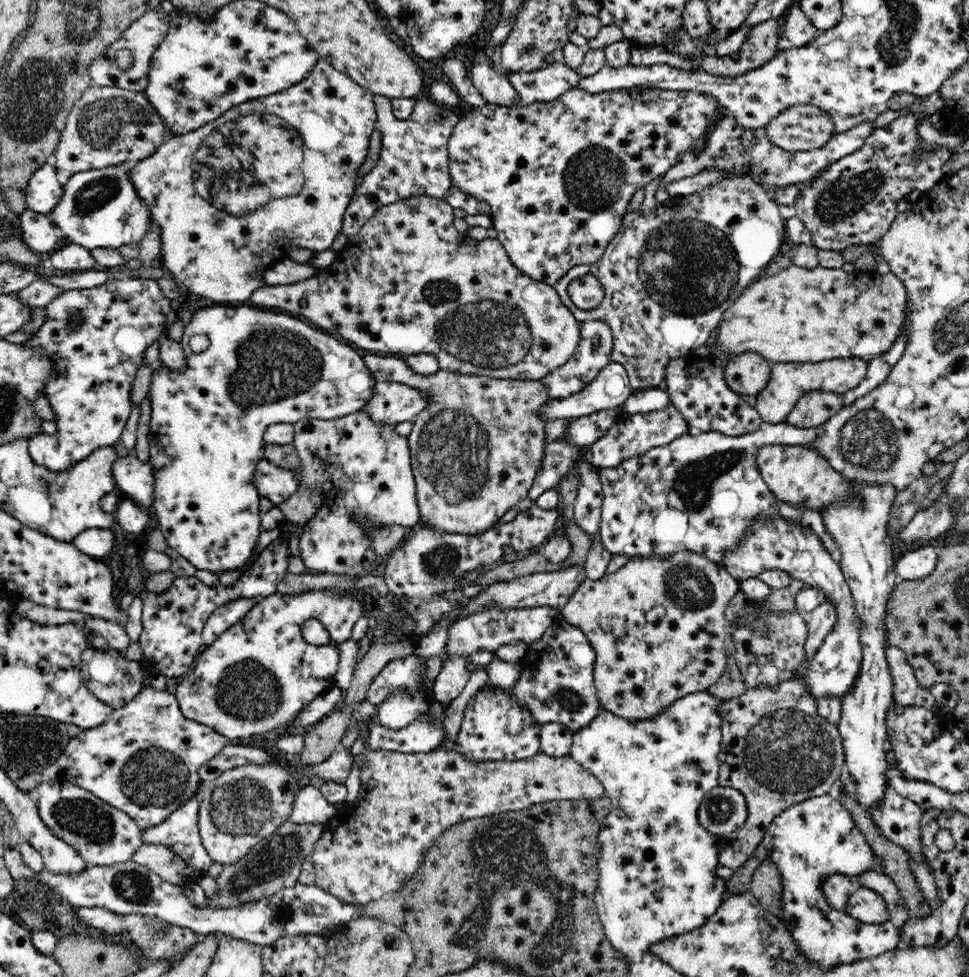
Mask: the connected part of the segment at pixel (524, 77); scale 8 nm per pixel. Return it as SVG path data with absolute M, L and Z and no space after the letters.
M557 62L542 70L511 74L507 78L518 94L520 107L556 100L564 92L576 88L582 80L578 70Z

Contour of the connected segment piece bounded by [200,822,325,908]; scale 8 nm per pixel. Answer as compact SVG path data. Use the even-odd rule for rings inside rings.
M286 822L283 826L280 826L274 834L270 837L263 838L256 846L253 846L252 850L238 860L234 864L223 865L223 870L218 875L216 883L218 883L218 894L216 896L206 896L204 904L200 907L220 907L228 908L238 906L248 901L258 901L265 896L278 892L281 888L290 888L298 883L300 864L304 861L304 858L309 858L312 854L313 846L317 840L321 837L325 826L317 824L298 825L292 822Z

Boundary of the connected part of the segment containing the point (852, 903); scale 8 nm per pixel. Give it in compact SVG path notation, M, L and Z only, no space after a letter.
M866 887L854 890L846 902L846 913L866 925L889 924L889 910L884 897Z

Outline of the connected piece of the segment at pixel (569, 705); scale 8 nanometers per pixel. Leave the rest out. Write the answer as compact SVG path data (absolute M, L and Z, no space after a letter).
M557 620L546 629L540 640L528 645L526 656L520 661L520 677L515 686L505 690L526 707L539 725L560 723L573 733L588 726L602 708L594 685L596 653L582 629Z

